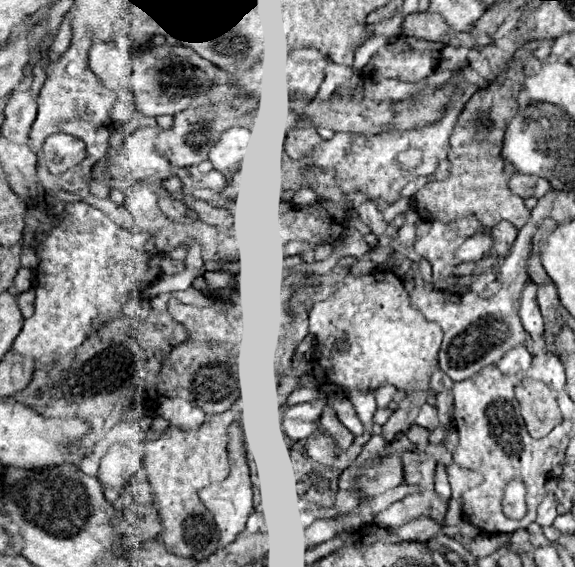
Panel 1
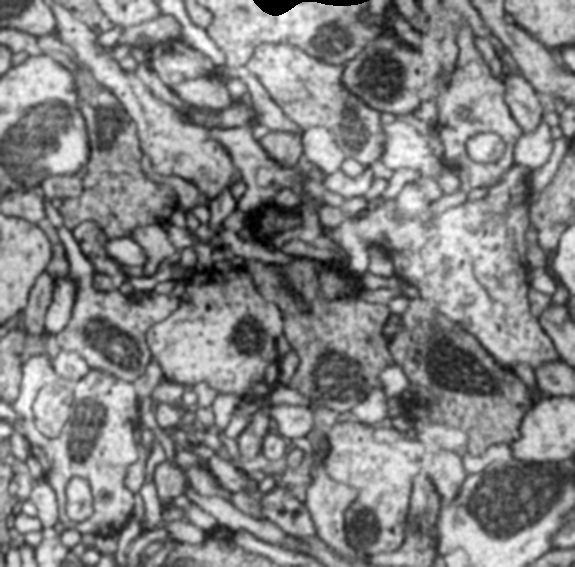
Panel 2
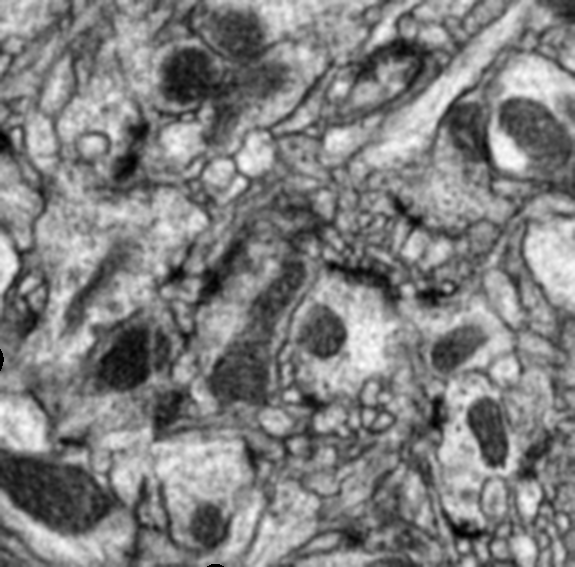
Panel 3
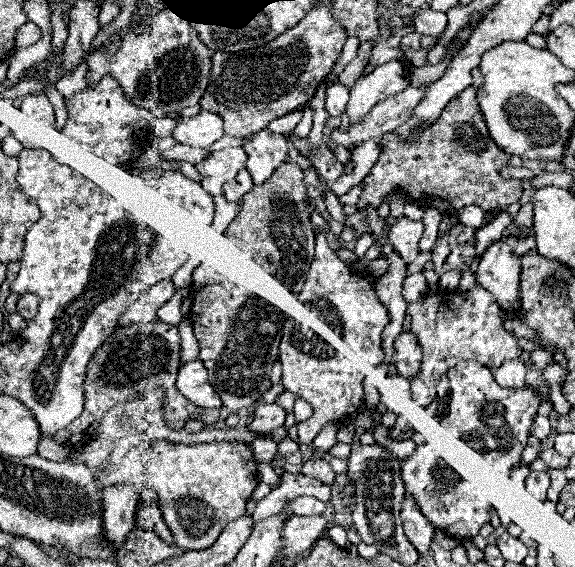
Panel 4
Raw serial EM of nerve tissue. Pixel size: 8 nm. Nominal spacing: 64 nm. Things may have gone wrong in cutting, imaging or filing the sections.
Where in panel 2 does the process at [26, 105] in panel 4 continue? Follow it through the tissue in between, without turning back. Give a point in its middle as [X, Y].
[532, 152]

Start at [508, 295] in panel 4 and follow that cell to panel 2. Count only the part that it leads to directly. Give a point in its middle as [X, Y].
[63, 292]

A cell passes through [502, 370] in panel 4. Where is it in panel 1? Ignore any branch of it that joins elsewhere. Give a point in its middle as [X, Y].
[519, 359]

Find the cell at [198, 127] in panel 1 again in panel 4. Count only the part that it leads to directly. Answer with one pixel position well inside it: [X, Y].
[248, 90]

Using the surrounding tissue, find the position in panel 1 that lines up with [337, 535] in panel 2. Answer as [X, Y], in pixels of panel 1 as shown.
[220, 536]

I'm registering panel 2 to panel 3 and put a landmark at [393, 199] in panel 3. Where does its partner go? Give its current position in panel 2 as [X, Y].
[181, 199]

